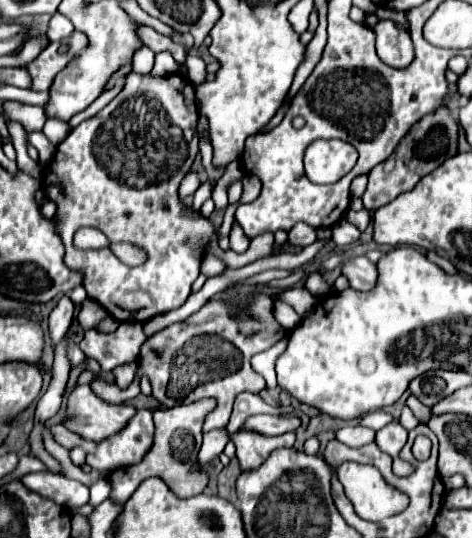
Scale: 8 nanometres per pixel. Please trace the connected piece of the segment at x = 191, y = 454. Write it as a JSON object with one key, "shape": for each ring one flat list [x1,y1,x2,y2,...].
{"shape":[[202,400,202,402,194,402,194,404,186,404,186,406,154,410,154,428,156,430,154,430,152,448,148,450,144,460,140,460,138,464,124,466,124,468,112,470,108,474,108,482,112,486,110,500,114,504,124,504,132,496,132,492,140,486,140,482,144,482,146,478,152,478,152,476,162,478,178,498,190,498,190,496,200,494,208,484,208,472,202,468,196,468,198,452,200,452,196,448,200,448,200,444,202,444,202,420,214,406,216,406,214,400]]}

